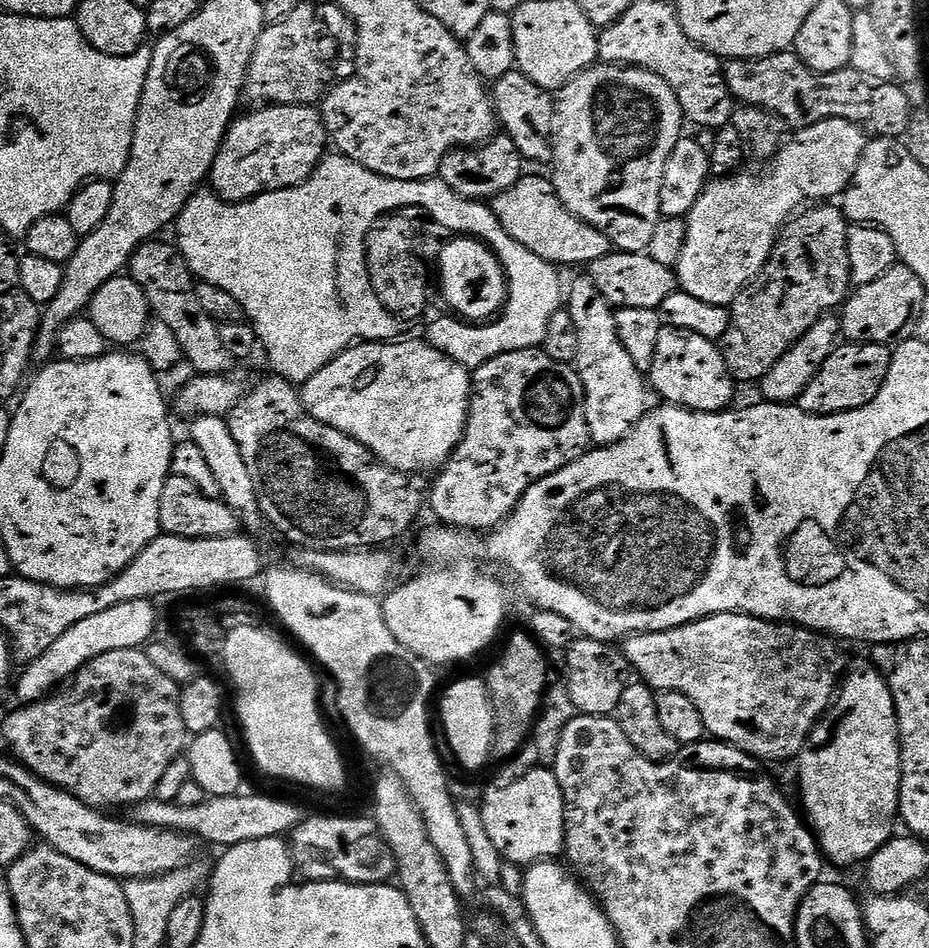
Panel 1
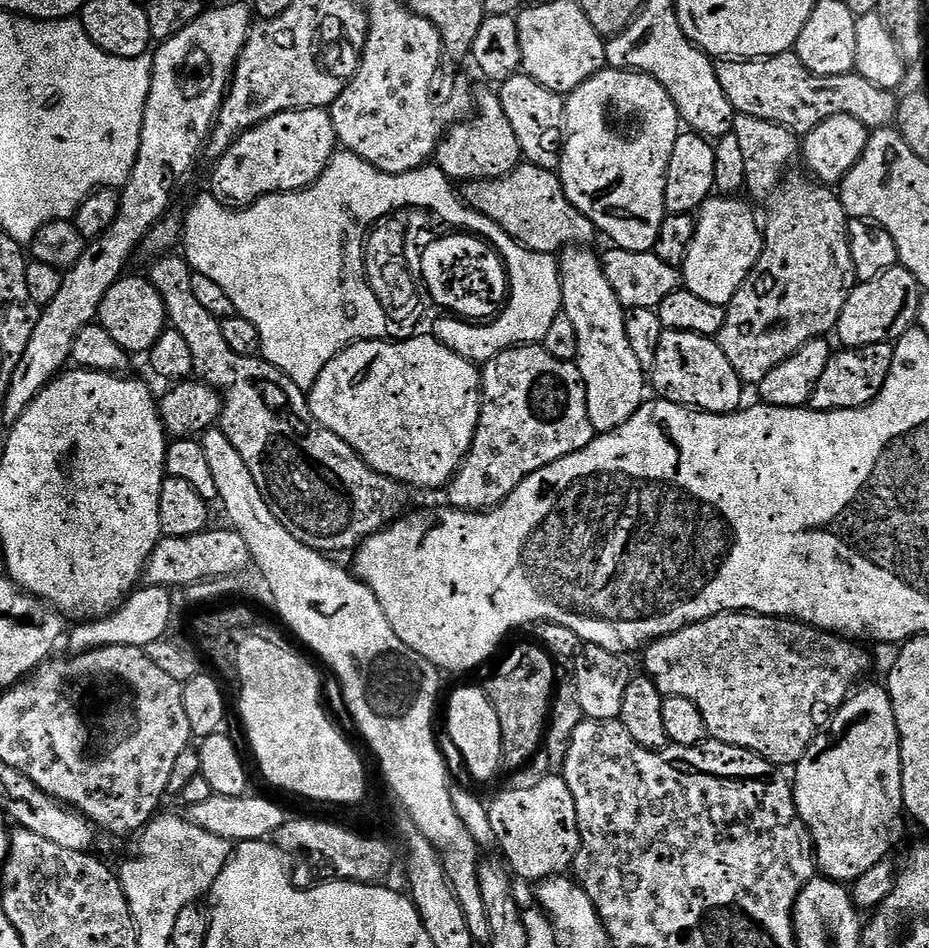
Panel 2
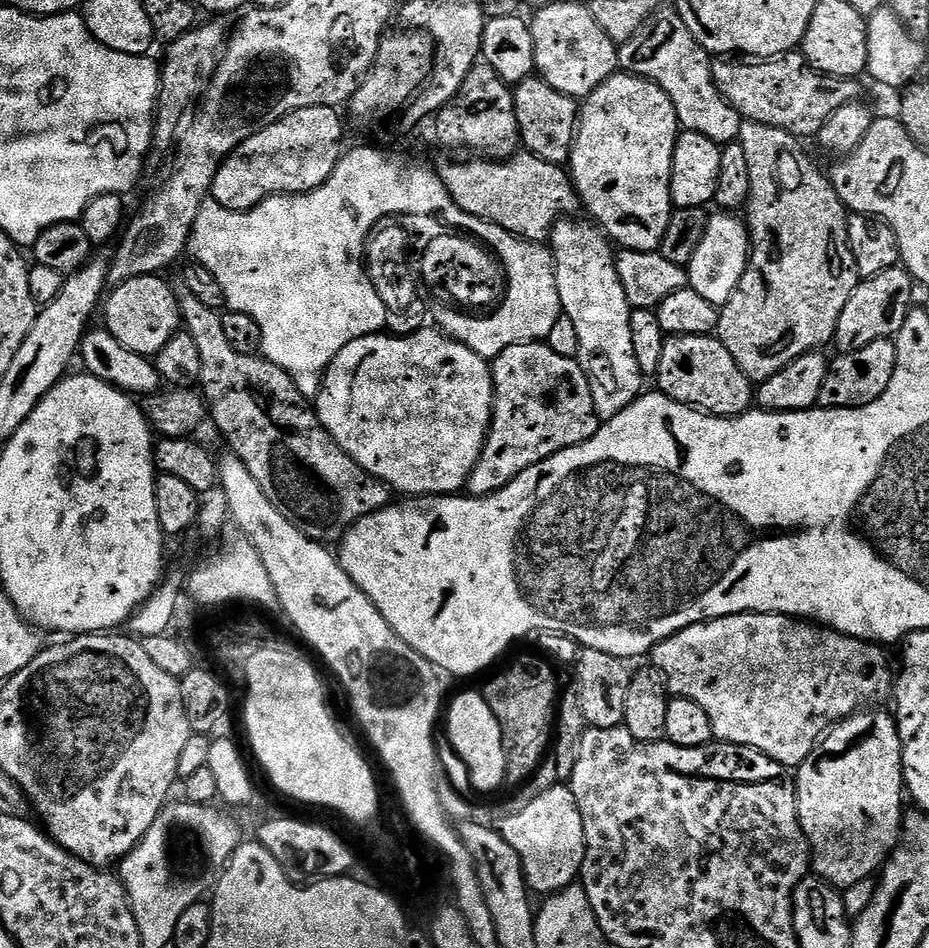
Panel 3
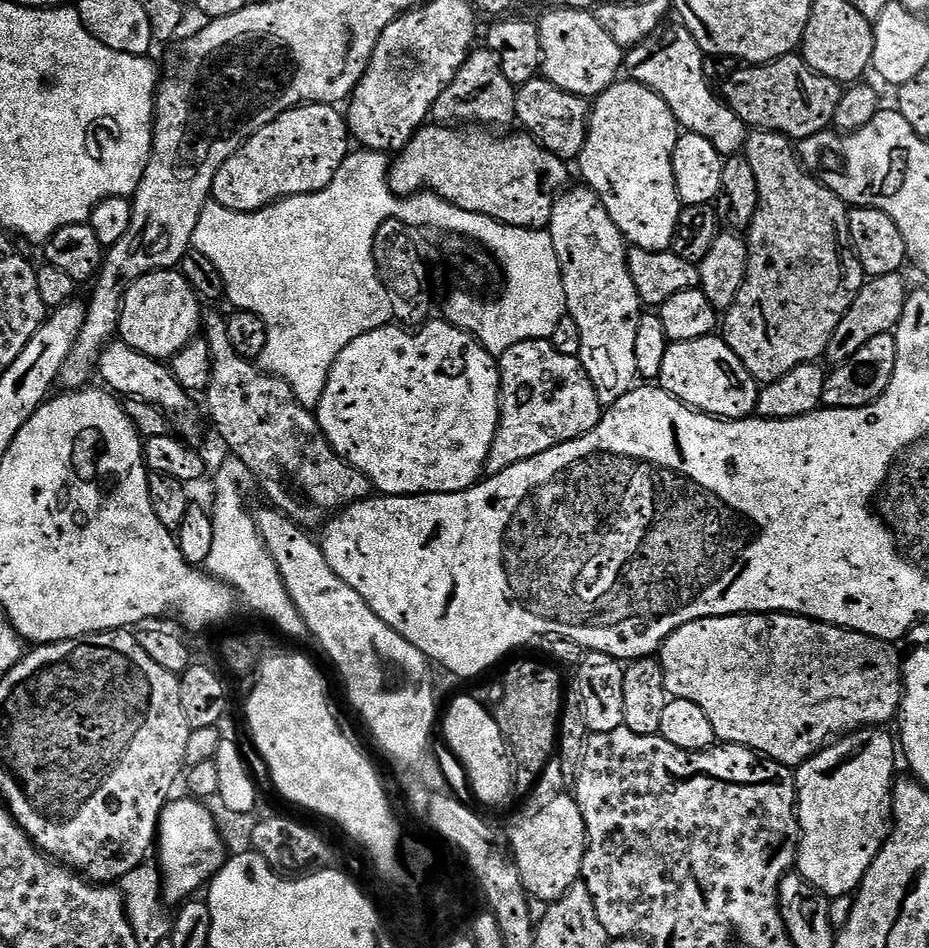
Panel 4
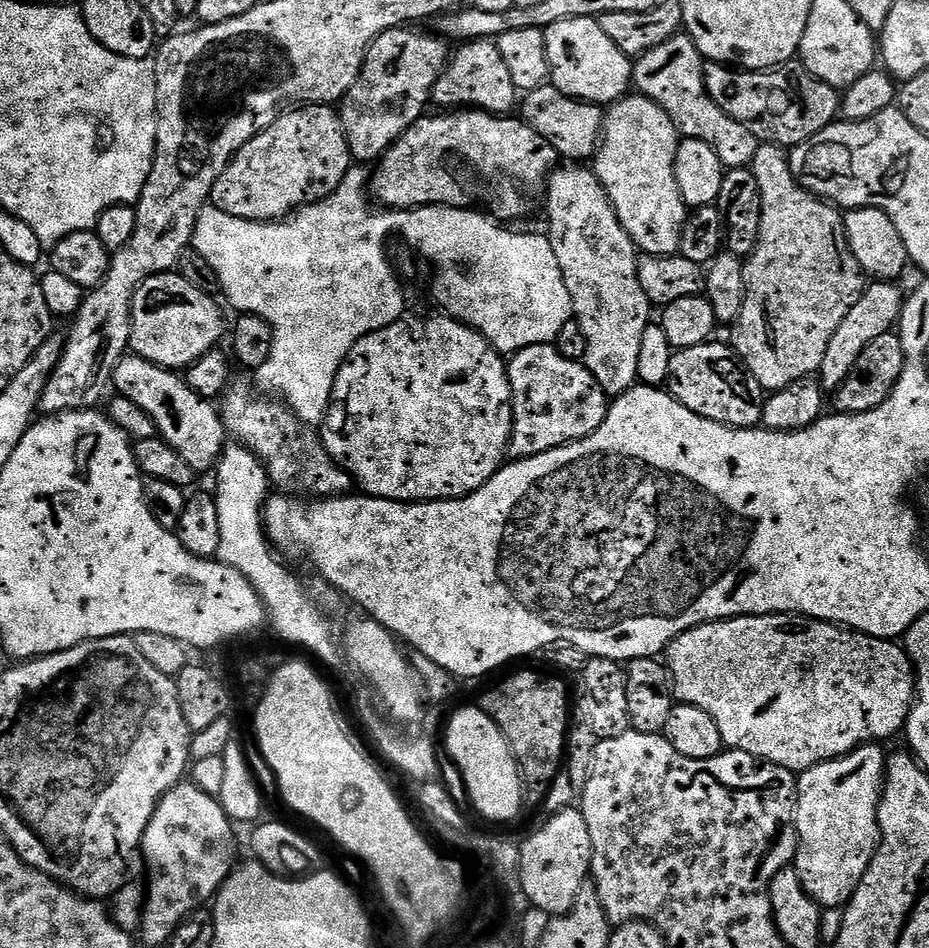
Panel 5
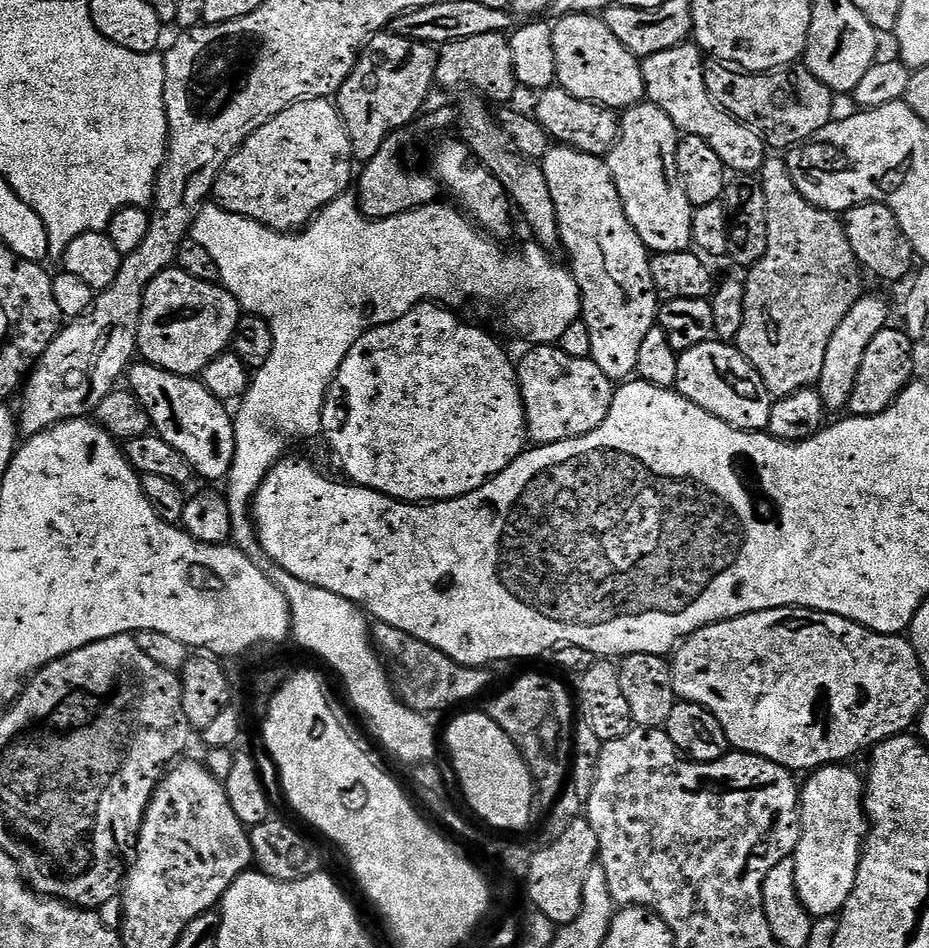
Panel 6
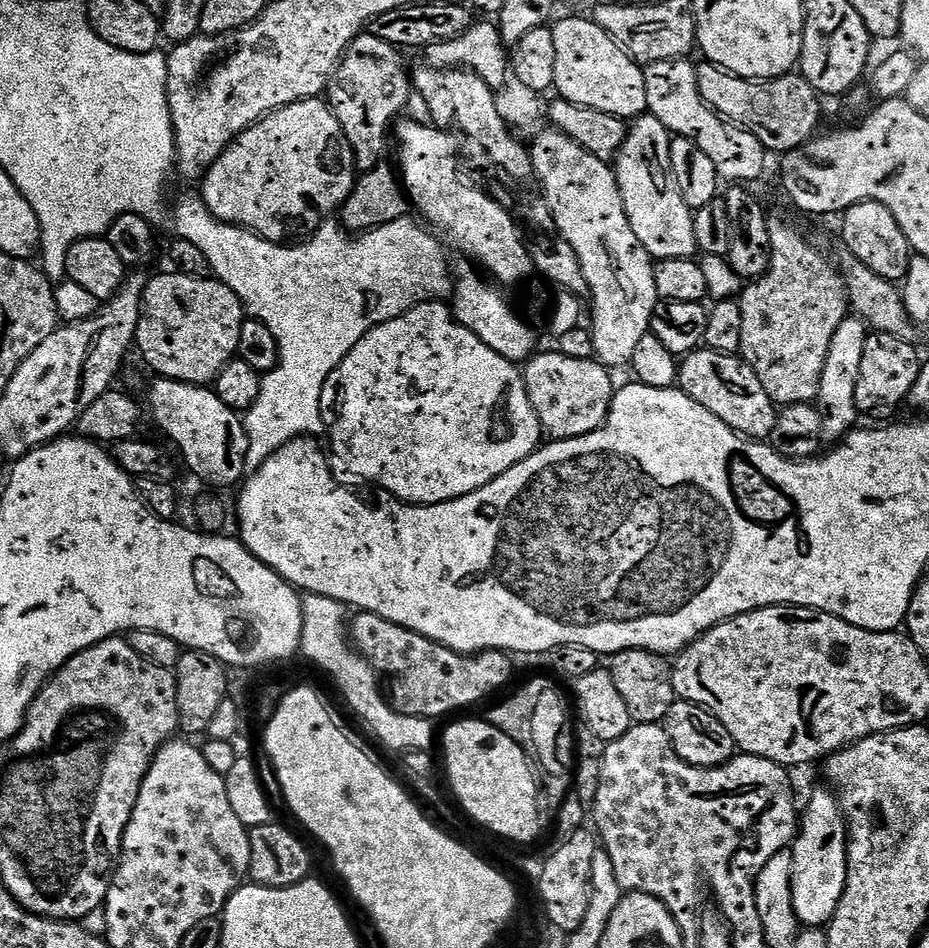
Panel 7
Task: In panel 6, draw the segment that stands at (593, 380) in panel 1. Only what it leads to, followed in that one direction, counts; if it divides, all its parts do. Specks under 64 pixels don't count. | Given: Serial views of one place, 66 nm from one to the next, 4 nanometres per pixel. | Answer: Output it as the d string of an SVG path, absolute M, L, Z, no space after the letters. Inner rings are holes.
M552 146L542 157L542 167L558 218L560 244L568 251L567 263L578 282L582 319L586 330L590 330L590 359L596 363L598 370L602 370L602 374L606 374L606 378L613 382L627 381L638 366L638 350L646 334L650 334L650 330L658 324L658 297L650 278L650 253L642 238L638 238L634 226L630 226L622 198L614 186L614 178L601 157L573 148Z

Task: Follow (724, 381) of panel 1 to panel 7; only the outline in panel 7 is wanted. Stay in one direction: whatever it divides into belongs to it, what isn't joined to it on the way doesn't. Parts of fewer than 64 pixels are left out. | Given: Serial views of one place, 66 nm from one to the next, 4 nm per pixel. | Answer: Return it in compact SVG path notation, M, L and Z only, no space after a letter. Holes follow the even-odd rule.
M704 346L688 353L680 364L678 387L696 404L701 404L714 418L726 422L741 436L764 442L771 437L778 411L777 405L762 390L762 382L758 382L758 374L739 355L727 356L714 352Z

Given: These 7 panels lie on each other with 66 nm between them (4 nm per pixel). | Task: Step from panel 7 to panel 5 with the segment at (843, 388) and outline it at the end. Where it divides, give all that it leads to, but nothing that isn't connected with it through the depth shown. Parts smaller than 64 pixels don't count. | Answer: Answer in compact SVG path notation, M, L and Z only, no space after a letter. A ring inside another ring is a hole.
M896 282L869 283L862 298L854 302L850 314L842 318L842 326L834 330L834 338L830 338L830 346L826 346L826 355L822 358L822 366L818 373L820 387L825 393L835 393L836 389L842 386L842 382L846 382L850 370L854 370L854 362L858 362L862 350L866 350L866 346L874 342L874 338L882 338L882 334L893 331L899 325L900 311L905 298L905 293L900 292L900 286Z

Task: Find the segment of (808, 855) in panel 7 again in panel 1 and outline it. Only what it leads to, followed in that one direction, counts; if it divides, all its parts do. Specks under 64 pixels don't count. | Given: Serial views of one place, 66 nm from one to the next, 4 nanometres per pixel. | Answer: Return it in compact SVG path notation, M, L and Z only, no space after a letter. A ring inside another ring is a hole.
M871 662L856 664L848 672L848 677L843 677L842 683L838 688L838 695L834 703L827 712L820 718L820 723L812 729L808 735L808 741L804 744L804 751L798 757L800 764L800 796L804 799L803 815L810 825L813 833L818 837L818 843L823 855L829 861L836 864L850 864L852 862L867 862L878 850L894 839L894 833L898 828L898 817L900 815L900 723L896 717L896 703L892 697L892 685L886 679L884 673L880 672Z

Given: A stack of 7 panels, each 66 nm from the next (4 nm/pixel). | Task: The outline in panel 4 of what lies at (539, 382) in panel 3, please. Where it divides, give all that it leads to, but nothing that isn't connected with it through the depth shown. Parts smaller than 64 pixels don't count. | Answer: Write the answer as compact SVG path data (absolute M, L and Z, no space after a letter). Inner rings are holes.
M527 340L498 357L500 425L486 465L495 474L546 450L585 436L598 426L602 405L579 359L558 354L551 340Z

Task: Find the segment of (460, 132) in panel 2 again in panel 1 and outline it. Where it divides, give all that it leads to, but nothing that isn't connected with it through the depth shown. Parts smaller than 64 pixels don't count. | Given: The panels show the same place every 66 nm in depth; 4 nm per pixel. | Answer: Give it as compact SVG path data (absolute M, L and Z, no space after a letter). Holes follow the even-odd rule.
M497 134L483 146L465 146L453 148L442 158L442 166L438 179L446 182L454 194L467 200L490 202L498 194L510 190L510 186L517 184L526 175L526 161L524 155L514 146L510 137Z

